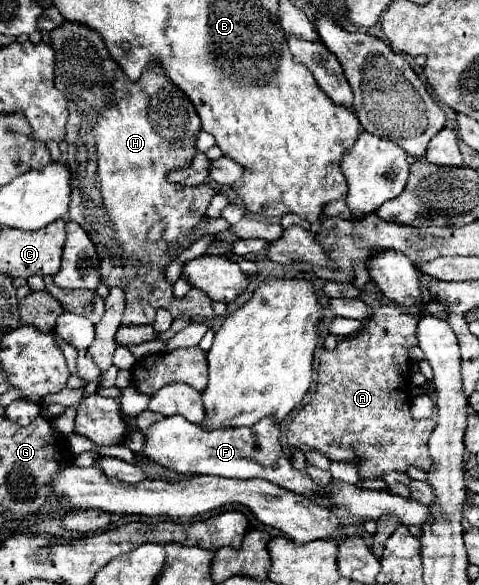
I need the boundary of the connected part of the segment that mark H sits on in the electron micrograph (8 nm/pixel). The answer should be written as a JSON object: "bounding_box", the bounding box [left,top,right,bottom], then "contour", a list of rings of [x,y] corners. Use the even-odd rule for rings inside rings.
{"bounding_box":[50,21,216,325],"contour":[[[64,21],[60,27],[52,29],[50,33],[50,45],[56,53],[54,61],[56,61],[56,67],[54,67],[54,75],[56,75],[56,89],[62,91],[62,95],[68,99],[68,111],[70,111],[70,117],[68,117],[68,125],[66,125],[66,143],[68,143],[68,169],[70,169],[70,187],[72,187],[72,193],[70,193],[70,219],[76,221],[80,227],[84,227],[84,231],[88,233],[88,237],[92,239],[92,243],[96,245],[96,251],[100,255],[100,273],[102,273],[102,279],[104,279],[104,285],[106,287],[124,287],[124,293],[126,293],[126,311],[124,311],[124,317],[122,317],[122,323],[124,325],[144,325],[144,323],[152,323],[154,321],[154,315],[156,315],[156,309],[160,307],[166,307],[172,317],[188,317],[188,319],[194,319],[194,317],[206,317],[206,319],[214,319],[216,313],[212,309],[212,301],[202,295],[202,291],[198,289],[190,289],[186,293],[184,299],[176,299],[174,293],[172,293],[172,285],[166,283],[166,277],[164,277],[164,269],[166,265],[174,259],[170,255],[170,241],[180,241],[180,243],[188,243],[188,235],[190,235],[190,229],[204,217],[206,213],[206,207],[210,203],[210,199],[216,195],[216,191],[212,187],[208,187],[206,183],[198,185],[198,187],[178,187],[174,183],[168,183],[166,181],[166,175],[176,169],[176,167],[182,167],[186,165],[194,153],[196,153],[196,135],[200,133],[200,117],[192,105],[192,101],[164,75],[164,71],[158,67],[158,65],[150,65],[138,81],[130,81],[128,75],[120,69],[120,65],[112,59],[110,51],[106,49],[104,45],[104,39],[100,33],[96,33],[94,29],[88,29],[88,25],[80,25],[76,21]],[[158,221],[166,221],[166,233],[164,237],[158,241],[158,243],[148,243],[146,241],[146,233],[148,229],[158,223]]]}

